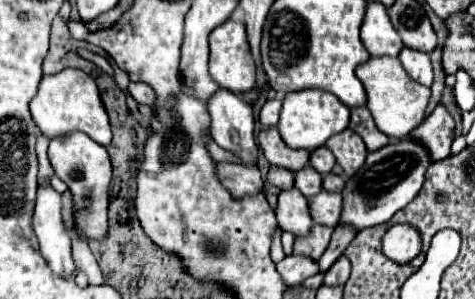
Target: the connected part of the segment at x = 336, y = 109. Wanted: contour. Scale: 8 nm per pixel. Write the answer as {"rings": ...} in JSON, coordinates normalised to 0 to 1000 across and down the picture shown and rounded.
{"rings":[[[646,294],[638,308],[608,308],[596,328],[592,355],[592,395],[587,395],[587,441],[592,462],[608,495],[642,495],[642,502],[663,502],[684,488],[684,475],[722,441],[735,421],[735,361],[693,308],[680,308],[672,294]]]}

